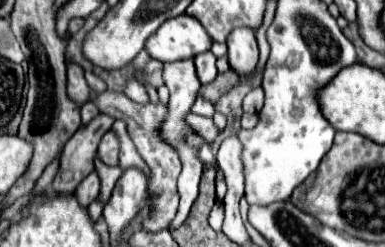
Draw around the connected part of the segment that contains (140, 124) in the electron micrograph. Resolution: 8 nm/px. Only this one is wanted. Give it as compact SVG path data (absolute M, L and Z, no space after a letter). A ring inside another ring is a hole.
M90 91L90 101L100 109L100 113L108 113L114 115L116 119L124 119L128 125L128 135L134 141L134 145L138 147L138 153L144 157L144 161L148 163L152 177L150 177L150 199L148 203L152 205L152 215L150 219L144 223L146 231L162 231L166 227L166 223L170 223L176 215L176 207L178 207L178 175L180 175L180 159L178 155L174 155L174 151L170 151L170 147L166 147L164 143L158 143L158 135L154 135L154 127L158 127L158 123L162 123L164 115L166 115L166 105L162 101L158 103L134 103L132 99L128 99L124 93L116 93L116 91Z

